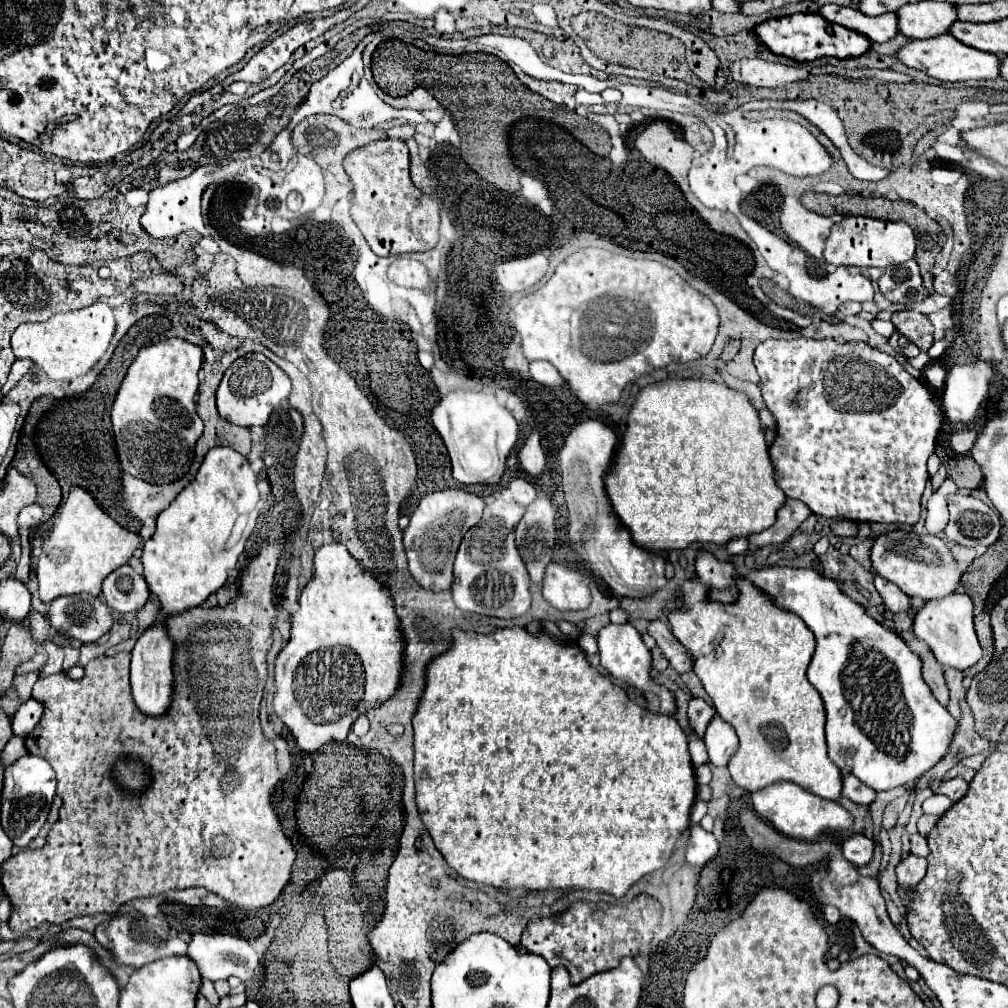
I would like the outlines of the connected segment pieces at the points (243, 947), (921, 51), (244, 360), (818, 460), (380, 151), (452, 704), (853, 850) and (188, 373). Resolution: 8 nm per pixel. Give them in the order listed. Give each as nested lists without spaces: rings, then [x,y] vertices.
[[[279,914],[271,916],[263,934],[254,939],[245,940],[245,938],[239,938],[235,934],[193,934],[191,942],[187,946],[187,956],[197,964],[199,972],[205,980],[217,982],[217,980],[227,980],[229,976],[237,976],[245,982],[245,980],[255,976],[255,970],[261,964],[259,958],[264,957],[280,923],[281,917]]]
[[[943,34],[937,38],[927,38],[927,40],[911,40],[907,42],[897,58],[909,66],[909,68],[917,68],[923,70],[925,74],[929,74],[931,78],[943,80],[943,82],[965,82],[965,80],[993,80],[1001,76],[1001,60],[995,54],[971,48],[971,46],[963,46],[957,38],[953,38],[951,34]]]
[[[245,354],[223,374],[217,390],[217,408],[225,420],[237,426],[265,426],[271,412],[289,396],[289,392],[291,380],[275,362],[271,362],[265,354]]]
[[[765,340],[755,350],[755,368],[761,376],[763,400],[777,422],[777,440],[769,446],[775,480],[787,498],[805,502],[813,514],[853,522],[915,524],[921,512],[921,494],[929,480],[927,458],[935,450],[945,418],[971,422],[995,376],[991,362],[953,366],[943,392],[935,392],[911,376],[893,356],[865,342],[837,344],[835,340]]]
[[[375,140],[343,160],[345,172],[355,184],[351,216],[377,256],[427,252],[437,246],[439,206],[413,186],[409,178],[409,150],[403,140]]]
[[[519,626],[499,628],[491,634],[453,630],[453,642],[449,650],[435,656],[435,660],[427,664],[425,688],[413,716],[413,732],[417,790],[415,800],[421,822],[429,830],[435,848],[443,854],[447,864],[459,876],[475,884],[527,890],[595,890],[621,898],[637,880],[665,866],[675,842],[689,826],[691,806],[697,800],[695,770],[685,746],[685,734],[677,720],[651,714],[647,712],[647,708],[631,702],[623,688],[599,674],[587,662],[583,650],[575,642],[557,642],[547,632],[533,636]]]
[[[853,834],[849,836],[849,840],[843,842],[843,856],[855,864],[855,866],[863,866],[871,860],[873,856],[873,840],[863,836],[863,834]]]
[[[178,337],[139,350],[137,358],[127,370],[127,376],[121,382],[121,388],[111,410],[115,446],[123,472],[141,478],[149,484],[169,484],[189,472],[195,456],[195,442],[203,432],[203,422],[195,410],[195,392],[199,386],[197,372],[201,368],[201,362],[203,350]]]

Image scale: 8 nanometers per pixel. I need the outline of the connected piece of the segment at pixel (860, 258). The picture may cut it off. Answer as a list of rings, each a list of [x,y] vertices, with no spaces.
[[[849,216],[831,228],[825,246],[825,260],[835,266],[877,266],[885,268],[889,264],[901,264],[915,254],[915,236],[905,222],[885,222],[867,216]]]

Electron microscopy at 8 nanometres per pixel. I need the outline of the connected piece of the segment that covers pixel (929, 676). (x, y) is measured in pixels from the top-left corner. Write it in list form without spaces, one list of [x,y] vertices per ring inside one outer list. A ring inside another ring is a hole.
[[[933,652],[921,654],[921,662],[923,662],[923,678],[925,678],[925,682],[927,682],[929,688],[933,690],[935,698],[937,698],[943,706],[947,706],[947,702],[949,702],[949,690],[947,690],[945,678],[943,678],[943,666],[935,660]]]

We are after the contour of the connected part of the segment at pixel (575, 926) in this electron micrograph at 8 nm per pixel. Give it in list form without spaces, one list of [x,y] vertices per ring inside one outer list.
[[[639,894],[627,904],[575,902],[555,918],[531,920],[521,936],[521,946],[531,954],[543,956],[551,968],[565,966],[571,974],[571,982],[579,984],[601,970],[615,968],[625,956],[635,958],[647,954],[659,920],[661,904],[649,894]]]

